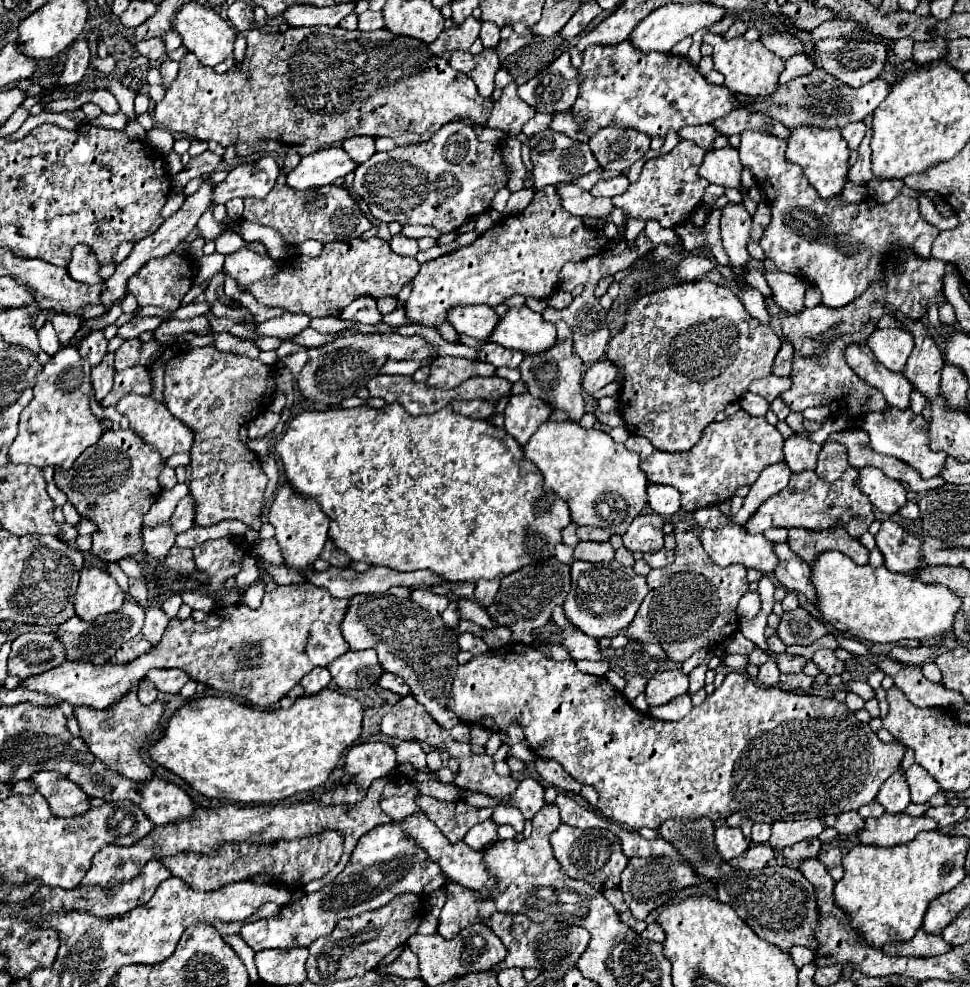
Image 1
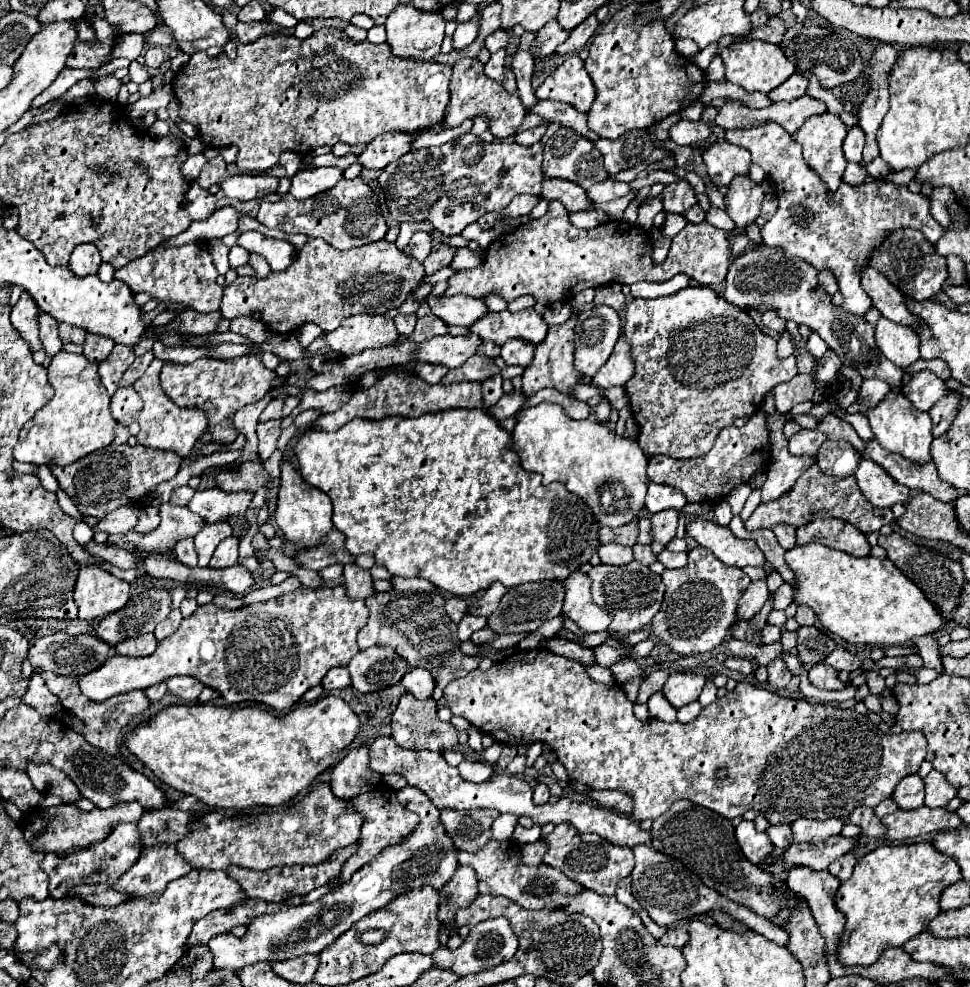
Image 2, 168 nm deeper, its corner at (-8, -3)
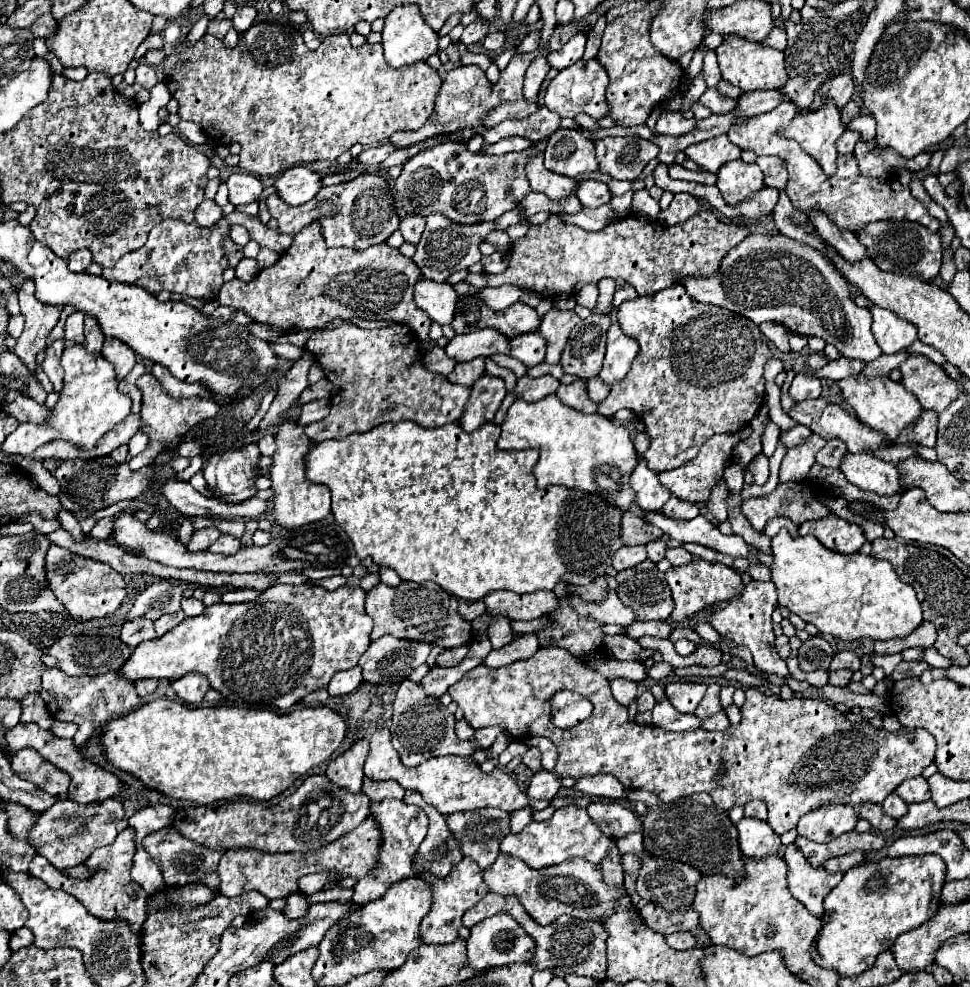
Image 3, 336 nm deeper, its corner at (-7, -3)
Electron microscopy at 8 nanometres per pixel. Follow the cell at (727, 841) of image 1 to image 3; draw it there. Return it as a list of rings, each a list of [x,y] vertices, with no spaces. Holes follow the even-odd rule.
[[[743,817],[737,823],[737,829],[739,829],[741,853],[745,857],[763,859],[763,857],[771,857],[779,851],[781,839],[765,821]]]

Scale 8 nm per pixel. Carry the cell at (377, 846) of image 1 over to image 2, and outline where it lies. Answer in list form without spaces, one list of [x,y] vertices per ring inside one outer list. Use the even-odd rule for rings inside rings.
[[[408,785],[400,789],[396,795],[406,809],[420,813],[420,825],[404,843],[386,847],[384,853],[380,853],[380,857],[372,859],[358,873],[354,873],[350,883],[340,885],[332,893],[324,895],[320,901],[304,903],[300,907],[286,905],[278,913],[256,917],[246,927],[244,937],[234,937],[232,933],[212,937],[208,947],[214,955],[214,969],[238,971],[246,965],[254,965],[260,961],[284,961],[306,953],[320,953],[336,937],[348,931],[356,921],[370,915],[372,911],[386,907],[392,897],[422,885],[432,885],[436,891],[440,891],[458,867],[456,847],[452,839],[446,835],[444,825],[440,823],[440,811],[432,805],[428,795],[420,793],[418,787]]]

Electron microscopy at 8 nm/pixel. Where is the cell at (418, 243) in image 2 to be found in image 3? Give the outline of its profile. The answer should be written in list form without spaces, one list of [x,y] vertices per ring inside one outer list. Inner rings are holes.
[[[407,215],[401,223],[399,223],[399,231],[403,235],[403,239],[411,245],[417,245],[421,239],[425,227],[425,217],[415,217],[415,215]]]

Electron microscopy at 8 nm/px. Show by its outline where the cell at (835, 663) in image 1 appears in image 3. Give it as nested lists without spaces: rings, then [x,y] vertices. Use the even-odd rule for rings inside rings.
[[[841,651],[841,653],[837,653],[837,655],[833,657],[829,669],[831,669],[831,671],[837,671],[837,669],[859,671],[859,667],[861,667],[861,661],[859,661],[859,657],[857,657],[855,653],[851,653],[851,651]]]

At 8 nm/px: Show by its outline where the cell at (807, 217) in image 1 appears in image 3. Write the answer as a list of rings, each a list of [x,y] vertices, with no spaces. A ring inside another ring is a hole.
[[[785,101],[785,103],[777,105],[773,111],[751,117],[745,125],[731,127],[727,135],[729,135],[729,141],[741,149],[753,151],[755,155],[773,155],[773,157],[779,157],[785,161],[787,171],[789,171],[785,193],[789,195],[789,199],[797,211],[801,211],[801,213],[821,211],[833,221],[833,225],[837,225],[839,229],[851,231],[851,233],[859,233],[869,223],[875,223],[875,221],[915,221],[935,233],[939,231],[941,223],[935,217],[931,219],[931,215],[927,213],[923,203],[911,195],[909,187],[903,187],[891,175],[883,175],[877,179],[861,175],[853,155],[845,155],[845,159],[839,157],[837,173],[831,179],[825,177],[823,169],[819,167],[819,163],[813,161],[811,155],[807,155],[795,141],[779,135],[779,131],[791,123],[795,113],[797,113],[797,107],[791,101]]]

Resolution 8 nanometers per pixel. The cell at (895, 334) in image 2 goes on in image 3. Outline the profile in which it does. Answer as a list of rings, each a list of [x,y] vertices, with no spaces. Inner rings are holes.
[[[873,307],[871,315],[873,315],[871,331],[883,353],[893,355],[907,351],[907,347],[917,341],[915,325],[903,321],[901,317],[895,317],[895,313],[881,307]]]

